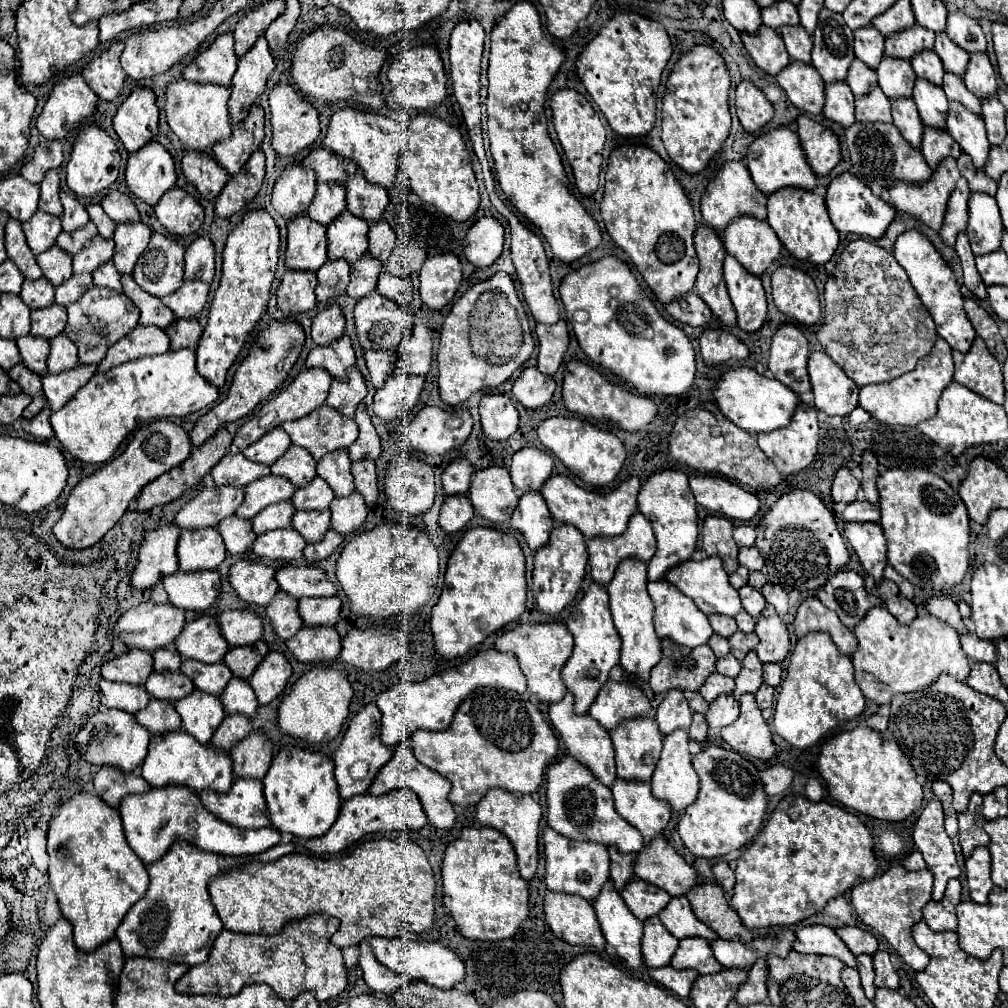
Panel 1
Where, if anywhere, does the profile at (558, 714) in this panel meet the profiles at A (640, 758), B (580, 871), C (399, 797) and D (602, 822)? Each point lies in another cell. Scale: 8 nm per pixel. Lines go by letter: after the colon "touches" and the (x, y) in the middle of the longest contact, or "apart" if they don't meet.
A: touches (614, 754)
B: apart
C: apart
D: touches (588, 770)

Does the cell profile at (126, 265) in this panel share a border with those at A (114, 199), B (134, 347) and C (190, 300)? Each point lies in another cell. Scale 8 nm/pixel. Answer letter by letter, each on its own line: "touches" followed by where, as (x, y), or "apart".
A: touches (128, 223)
B: apart
C: apart

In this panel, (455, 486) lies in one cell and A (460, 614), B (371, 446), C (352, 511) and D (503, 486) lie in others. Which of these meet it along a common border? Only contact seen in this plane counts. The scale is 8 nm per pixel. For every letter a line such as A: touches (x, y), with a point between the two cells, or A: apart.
A: apart
B: apart
C: apart
D: touches (470, 482)

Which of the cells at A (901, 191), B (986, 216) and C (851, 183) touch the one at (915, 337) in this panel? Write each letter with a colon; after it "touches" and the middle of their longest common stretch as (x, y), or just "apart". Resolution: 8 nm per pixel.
A: apart
B: apart
C: touches (864, 236)

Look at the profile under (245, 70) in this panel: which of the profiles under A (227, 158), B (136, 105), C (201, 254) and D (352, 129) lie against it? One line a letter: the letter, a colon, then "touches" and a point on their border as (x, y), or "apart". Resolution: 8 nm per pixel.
A: touches (246, 117)
B: apart
C: apart
D: apart

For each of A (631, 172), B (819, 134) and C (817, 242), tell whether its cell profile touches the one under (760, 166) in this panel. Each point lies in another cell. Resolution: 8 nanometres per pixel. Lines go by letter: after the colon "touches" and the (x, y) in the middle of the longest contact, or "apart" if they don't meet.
A: apart
B: touches (804, 155)
C: touches (790, 187)

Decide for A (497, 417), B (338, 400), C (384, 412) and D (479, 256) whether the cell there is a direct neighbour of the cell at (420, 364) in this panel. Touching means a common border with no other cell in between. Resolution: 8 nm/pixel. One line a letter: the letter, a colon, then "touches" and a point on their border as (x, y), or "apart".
A: apart
B: apart
C: touches (409, 374)
D: apart

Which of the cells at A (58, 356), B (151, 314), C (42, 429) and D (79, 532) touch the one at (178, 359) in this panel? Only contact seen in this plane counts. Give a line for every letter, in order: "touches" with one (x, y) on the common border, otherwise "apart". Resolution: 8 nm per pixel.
A: apart
B: apart
C: touches (51, 425)
D: touches (154, 419)

